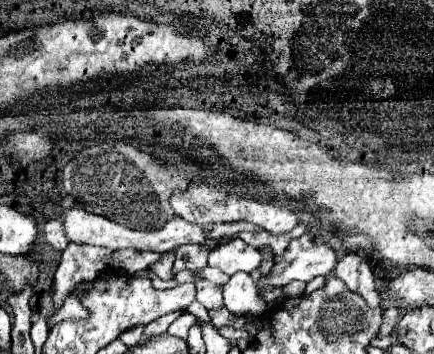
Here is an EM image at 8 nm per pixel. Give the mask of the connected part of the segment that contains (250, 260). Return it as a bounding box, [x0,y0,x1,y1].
[208,239,260,276]

